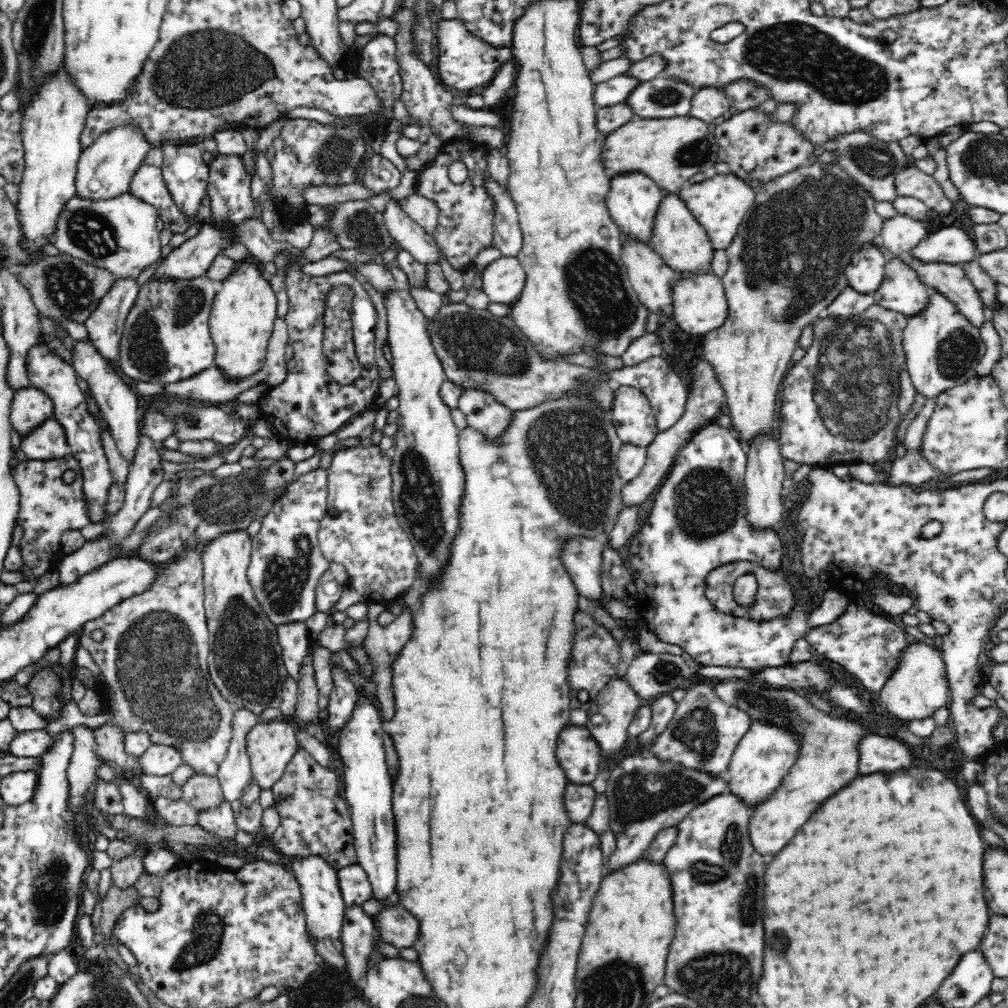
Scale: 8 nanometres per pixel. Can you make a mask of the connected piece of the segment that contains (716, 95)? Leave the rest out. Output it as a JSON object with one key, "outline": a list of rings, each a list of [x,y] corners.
{"outline":[[[702,88],[692,97],[690,117],[706,123],[724,119],[731,105],[724,92],[714,88]]]}

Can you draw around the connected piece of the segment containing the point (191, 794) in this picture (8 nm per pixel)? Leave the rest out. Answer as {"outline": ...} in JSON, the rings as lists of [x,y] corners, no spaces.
{"outline":[[[205,774],[192,775],[182,784],[182,798],[197,811],[216,808],[225,798],[219,778]]]}

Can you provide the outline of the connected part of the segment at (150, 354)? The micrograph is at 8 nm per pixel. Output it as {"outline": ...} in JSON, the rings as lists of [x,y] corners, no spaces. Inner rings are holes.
{"outline":[[[208,276],[192,278],[192,280],[150,278],[139,290],[122,333],[118,366],[127,381],[132,384],[140,381],[164,385],[184,378],[192,378],[194,374],[215,366],[216,352],[209,329],[209,318],[210,306],[220,288],[222,288],[222,281],[210,279]]]}

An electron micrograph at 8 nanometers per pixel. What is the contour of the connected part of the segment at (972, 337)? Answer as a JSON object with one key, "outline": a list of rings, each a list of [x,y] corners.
{"outline":[[[930,290],[928,306],[916,316],[907,318],[902,345],[906,356],[906,370],[918,393],[937,398],[942,392],[964,384],[977,376],[975,368],[985,354],[985,342],[979,327],[964,318],[946,297]]]}

